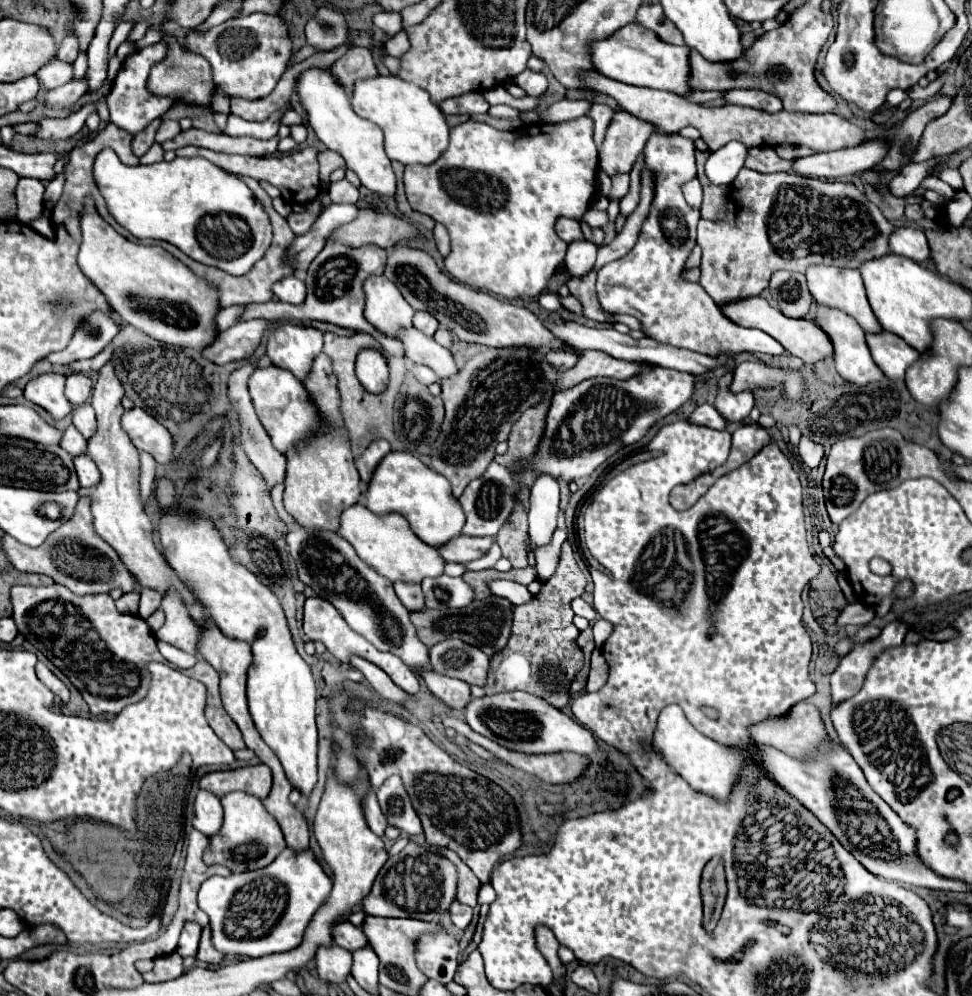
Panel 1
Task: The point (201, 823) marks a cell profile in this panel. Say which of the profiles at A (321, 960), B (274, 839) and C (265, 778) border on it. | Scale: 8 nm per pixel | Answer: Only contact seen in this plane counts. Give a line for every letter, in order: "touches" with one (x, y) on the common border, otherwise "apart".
A: apart
B: touches (222, 818)
C: touches (210, 791)

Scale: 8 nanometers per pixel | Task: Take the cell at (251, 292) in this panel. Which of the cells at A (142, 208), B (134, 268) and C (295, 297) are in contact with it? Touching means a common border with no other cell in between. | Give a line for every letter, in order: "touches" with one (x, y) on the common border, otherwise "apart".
A: touches (216, 266)
B: touches (194, 274)
C: touches (277, 281)

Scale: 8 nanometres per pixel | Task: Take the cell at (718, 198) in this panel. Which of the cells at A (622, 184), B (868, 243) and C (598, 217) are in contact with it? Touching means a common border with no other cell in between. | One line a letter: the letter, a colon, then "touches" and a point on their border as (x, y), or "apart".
A: apart
B: touches (725, 208)
C: apart

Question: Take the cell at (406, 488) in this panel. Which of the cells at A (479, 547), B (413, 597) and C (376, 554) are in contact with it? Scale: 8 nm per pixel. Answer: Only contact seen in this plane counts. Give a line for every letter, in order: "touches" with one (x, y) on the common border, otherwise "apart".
A: touches (449, 540)
B: apart
C: touches (403, 518)

